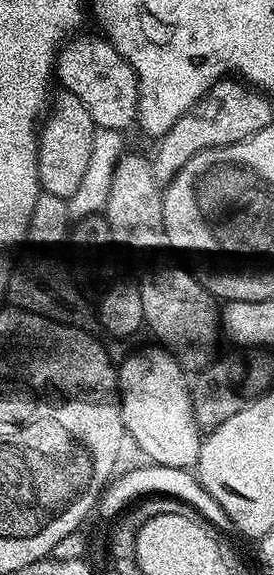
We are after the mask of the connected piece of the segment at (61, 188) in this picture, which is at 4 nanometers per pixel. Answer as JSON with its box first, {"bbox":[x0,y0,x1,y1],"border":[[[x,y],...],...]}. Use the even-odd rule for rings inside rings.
{"bbox":[37,91,96,198],"border":[[[66,91],[52,96],[49,108],[39,129],[39,150],[37,151],[37,171],[39,188],[44,193],[68,198],[81,187],[81,179],[89,168],[89,155],[93,151],[93,135],[96,125],[89,111],[76,95]],[[47,117],[47,118],[46,118]]]}

